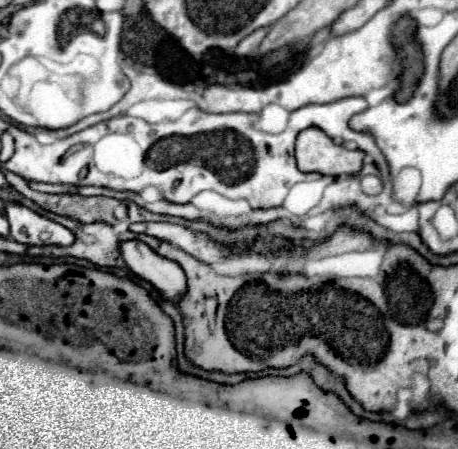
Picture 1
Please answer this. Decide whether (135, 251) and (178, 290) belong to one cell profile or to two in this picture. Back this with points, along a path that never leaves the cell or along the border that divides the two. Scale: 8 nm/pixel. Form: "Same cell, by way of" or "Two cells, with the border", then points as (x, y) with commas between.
Same cell, by way of (145, 264)

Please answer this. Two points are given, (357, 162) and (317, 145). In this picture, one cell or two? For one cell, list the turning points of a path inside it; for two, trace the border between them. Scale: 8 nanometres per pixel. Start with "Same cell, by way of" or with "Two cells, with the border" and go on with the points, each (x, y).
Same cell, by way of (336, 161)

